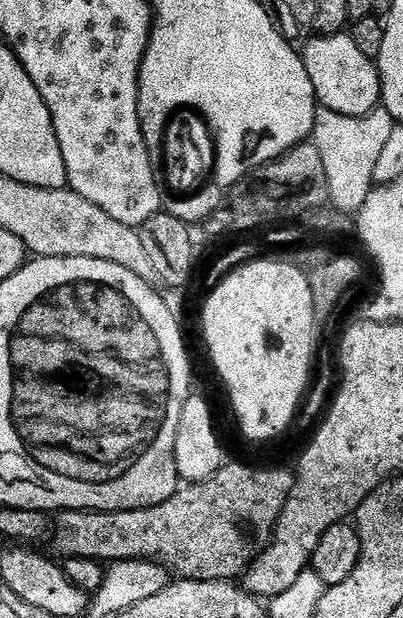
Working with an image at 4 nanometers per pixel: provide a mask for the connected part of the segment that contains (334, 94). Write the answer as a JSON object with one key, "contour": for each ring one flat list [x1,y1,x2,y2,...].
{"contour":[[350,34,316,35,306,41,304,48,307,49,302,49,301,55,305,62,305,70,309,70,315,99,322,107,347,116,367,115,380,107,383,82,379,78,376,61,363,53,361,46,353,42]]}

